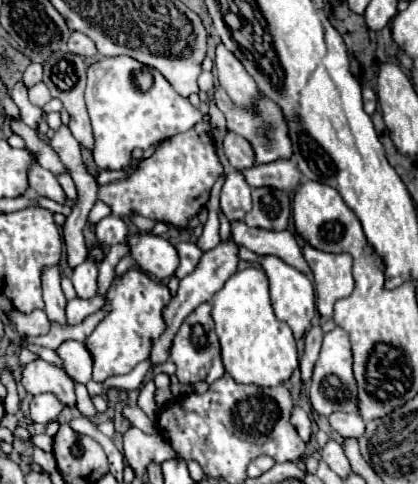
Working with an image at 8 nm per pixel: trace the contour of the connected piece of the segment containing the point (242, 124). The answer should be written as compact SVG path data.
M215 88L215 102L217 102L219 110L227 118L227 130L245 136L253 144L257 164L273 162L273 160L279 160L279 158L291 158L291 140L287 136L287 126L285 126L283 114L281 114L281 110L279 110L279 106L275 102L271 102L269 98L261 98L257 116L247 112L247 110L241 110L241 108L233 106L231 98L227 96L227 92L223 92L223 88Z

